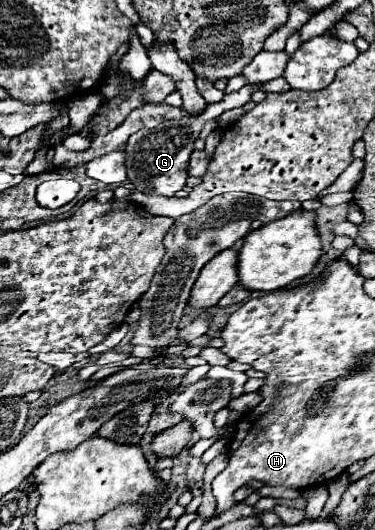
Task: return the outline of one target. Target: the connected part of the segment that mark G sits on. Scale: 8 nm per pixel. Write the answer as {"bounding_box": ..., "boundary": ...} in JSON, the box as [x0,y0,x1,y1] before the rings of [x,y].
{"bounding_box":[123,111,207,197],"boundary":[[[205,111],[197,117],[183,117],[183,119],[167,119],[163,129],[139,129],[133,133],[123,151],[125,151],[125,167],[127,179],[135,185],[137,191],[155,193],[171,197],[183,189],[187,181],[187,163],[193,151],[193,143],[199,137],[201,127],[207,123]]]}

